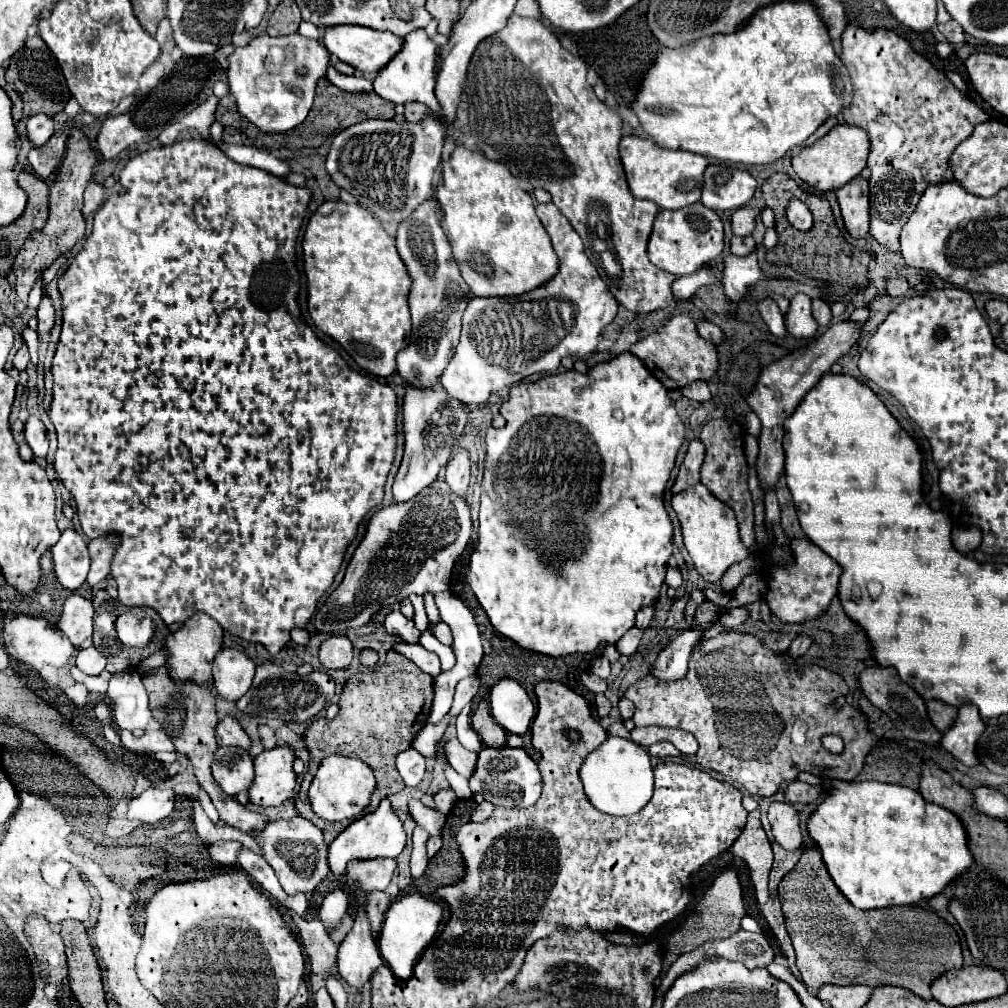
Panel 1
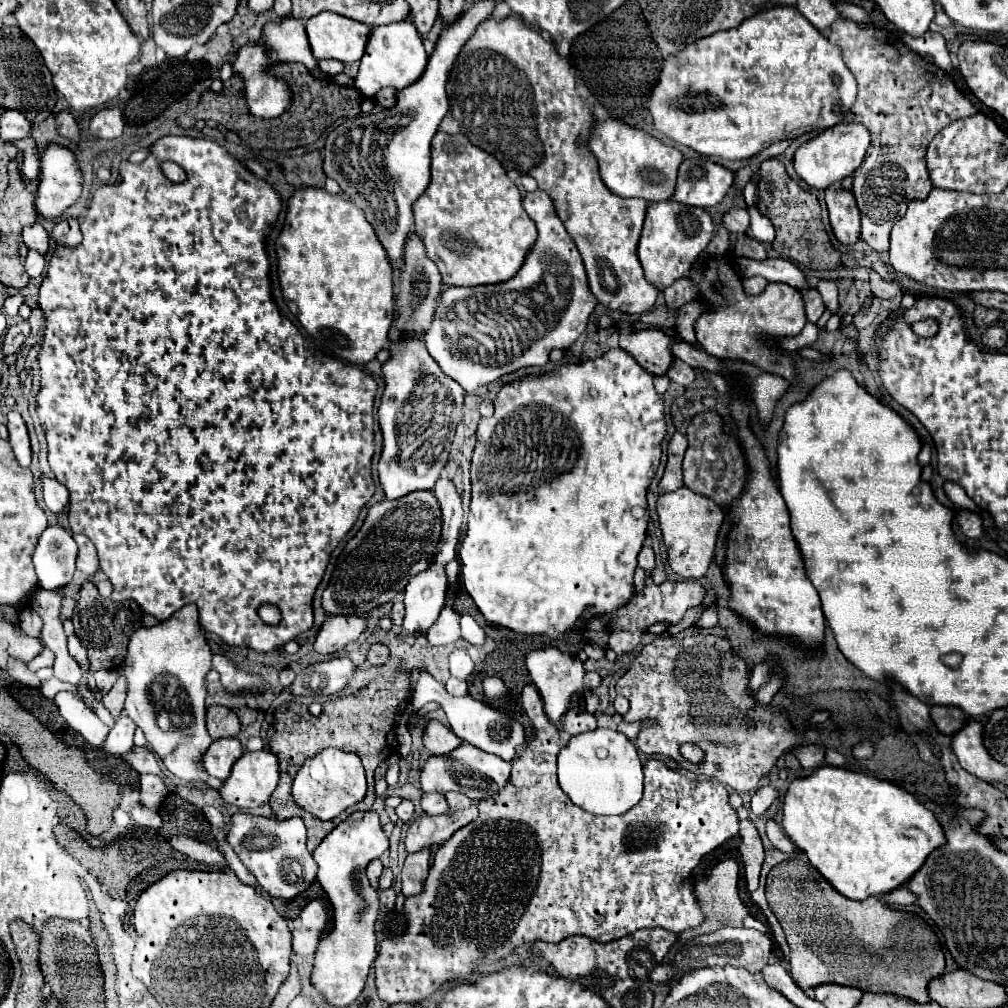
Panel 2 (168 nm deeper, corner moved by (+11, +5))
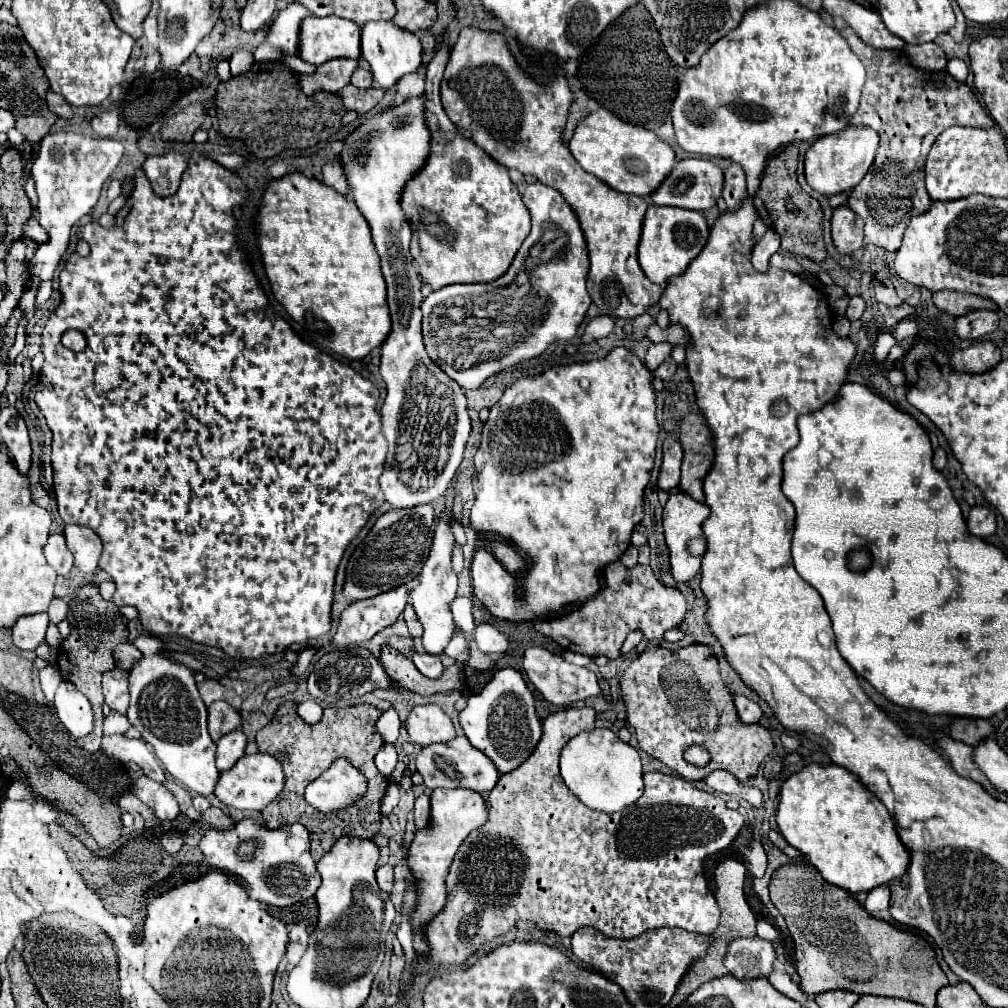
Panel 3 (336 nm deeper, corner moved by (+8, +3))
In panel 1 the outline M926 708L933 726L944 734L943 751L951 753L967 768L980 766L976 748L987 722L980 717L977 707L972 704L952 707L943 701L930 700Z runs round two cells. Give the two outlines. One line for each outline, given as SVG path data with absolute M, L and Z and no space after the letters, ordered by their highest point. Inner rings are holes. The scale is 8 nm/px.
M930 700L926 702L926 708L928 709L929 718L933 722L933 726L940 732L945 734L954 721L957 720L958 707L952 707L949 704L943 703L943 701Z
M960 705L957 720L943 736L943 751L951 753L956 760L959 760L967 768L980 766L976 748L981 735L986 729L986 724L987 722L984 722L984 719L980 717L975 705Z

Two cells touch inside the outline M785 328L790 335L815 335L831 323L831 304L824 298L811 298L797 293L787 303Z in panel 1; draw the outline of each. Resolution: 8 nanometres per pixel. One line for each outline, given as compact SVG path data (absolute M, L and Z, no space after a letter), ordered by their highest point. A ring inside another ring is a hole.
M797 293L787 303L788 310L784 313L785 328L790 335L815 335L819 333L821 327L818 321L813 318L812 314L812 298L806 293Z
M812 298L812 314L813 318L818 321L821 329L826 329L831 323L832 313L831 304L824 298Z

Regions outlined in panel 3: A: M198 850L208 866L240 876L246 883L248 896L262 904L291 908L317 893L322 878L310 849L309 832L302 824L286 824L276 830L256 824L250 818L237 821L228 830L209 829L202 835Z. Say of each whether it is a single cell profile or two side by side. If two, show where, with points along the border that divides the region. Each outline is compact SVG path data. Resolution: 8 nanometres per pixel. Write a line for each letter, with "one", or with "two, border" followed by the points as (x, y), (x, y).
A: one

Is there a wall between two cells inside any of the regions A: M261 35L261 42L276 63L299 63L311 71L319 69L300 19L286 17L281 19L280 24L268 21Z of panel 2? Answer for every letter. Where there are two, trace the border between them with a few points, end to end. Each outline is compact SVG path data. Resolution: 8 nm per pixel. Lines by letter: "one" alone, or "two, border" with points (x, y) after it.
A: one

